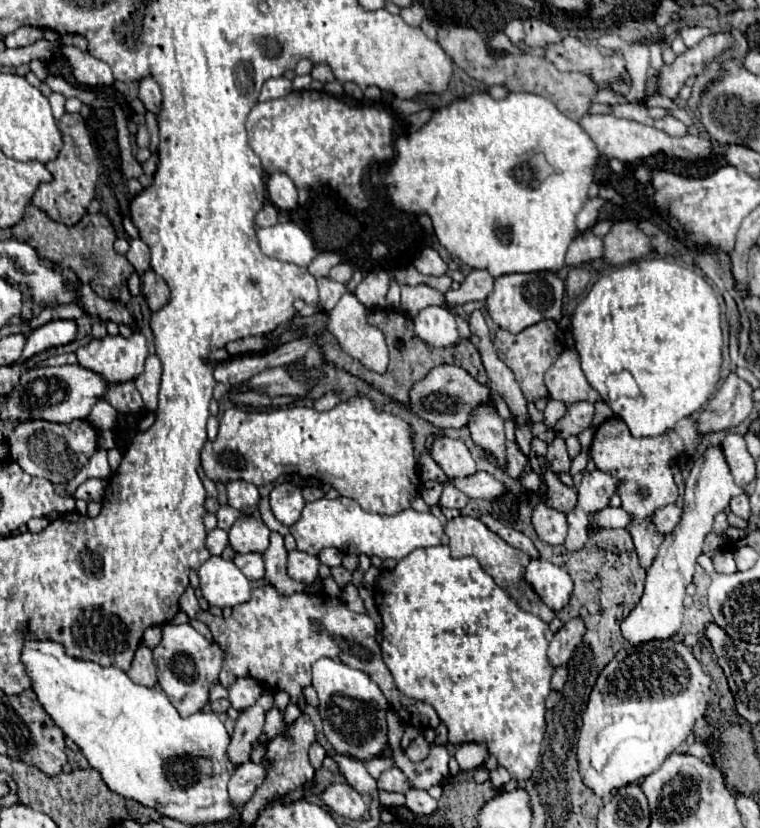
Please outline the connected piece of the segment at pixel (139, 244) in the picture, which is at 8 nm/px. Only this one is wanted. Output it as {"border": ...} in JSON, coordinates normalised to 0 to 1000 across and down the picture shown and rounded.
{"border":[[[186,287],[172,290],[172,300],[167,304],[167,314],[175,319],[178,329],[183,333],[191,331],[191,326],[196,326],[196,300]]]}

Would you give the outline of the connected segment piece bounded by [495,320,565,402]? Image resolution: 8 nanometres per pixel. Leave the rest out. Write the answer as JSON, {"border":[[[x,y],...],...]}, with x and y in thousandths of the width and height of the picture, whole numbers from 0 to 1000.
{"border":[[[712,386],[712,389],[691,396],[683,403],[672,403],[667,399],[654,399],[651,423],[654,423],[654,430],[675,447],[675,452],[696,486],[707,486],[709,481],[722,481],[722,473],[714,461],[714,452],[733,435],[733,430],[743,423],[743,403],[730,386]]]}

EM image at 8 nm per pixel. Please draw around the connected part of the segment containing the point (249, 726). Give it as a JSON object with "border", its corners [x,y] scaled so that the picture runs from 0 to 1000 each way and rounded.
{"border":[[[346,836],[333,853],[320,857],[314,862],[314,870],[309,872],[309,884],[304,889],[301,899],[301,918],[314,925],[317,920],[328,920],[330,906],[336,903],[338,891],[346,886],[346,872],[349,862],[359,855],[359,838]]]}

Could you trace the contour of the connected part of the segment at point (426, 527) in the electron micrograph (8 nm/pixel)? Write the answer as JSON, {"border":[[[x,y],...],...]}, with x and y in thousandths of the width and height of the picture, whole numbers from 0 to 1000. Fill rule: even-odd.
{"border":[[[446,599],[441,604],[422,601],[414,606],[404,606],[396,618],[396,626],[386,635],[380,635],[380,643],[391,655],[391,664],[412,671],[417,671],[420,664],[438,659],[446,662],[451,669],[483,669],[483,671],[499,671],[501,676],[507,674],[530,676],[549,662],[578,659],[591,655],[578,626],[567,618],[554,621],[538,614],[517,623],[501,623],[480,618],[467,604],[454,599]]]}

